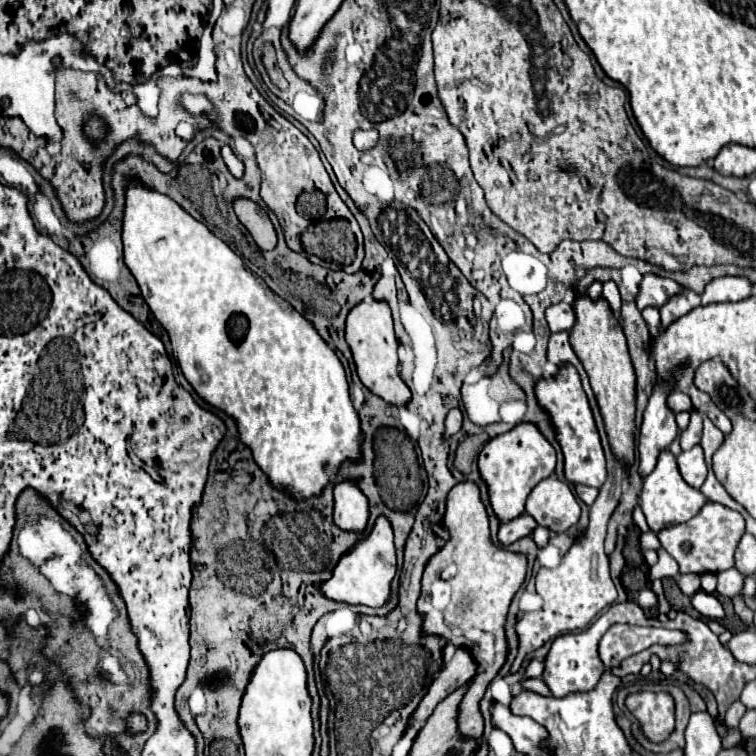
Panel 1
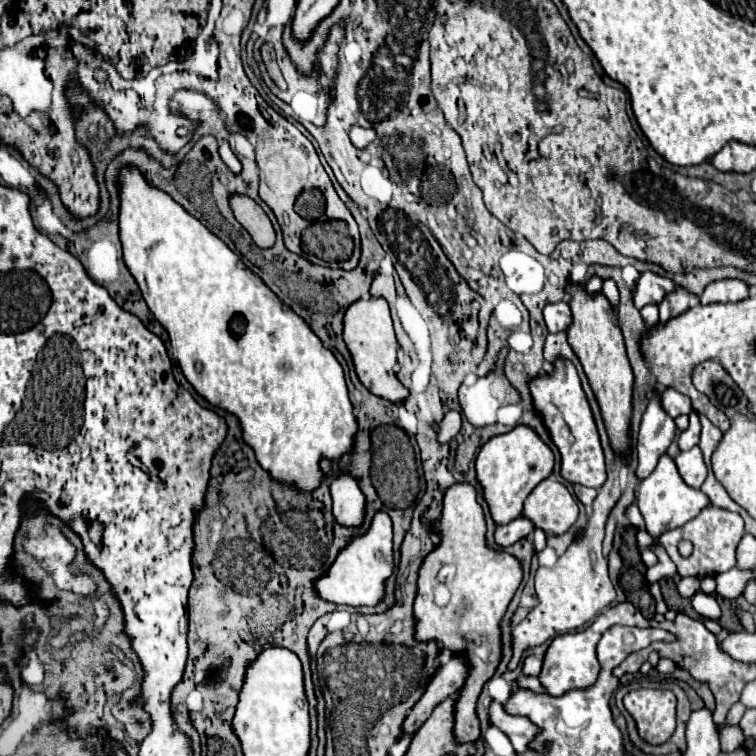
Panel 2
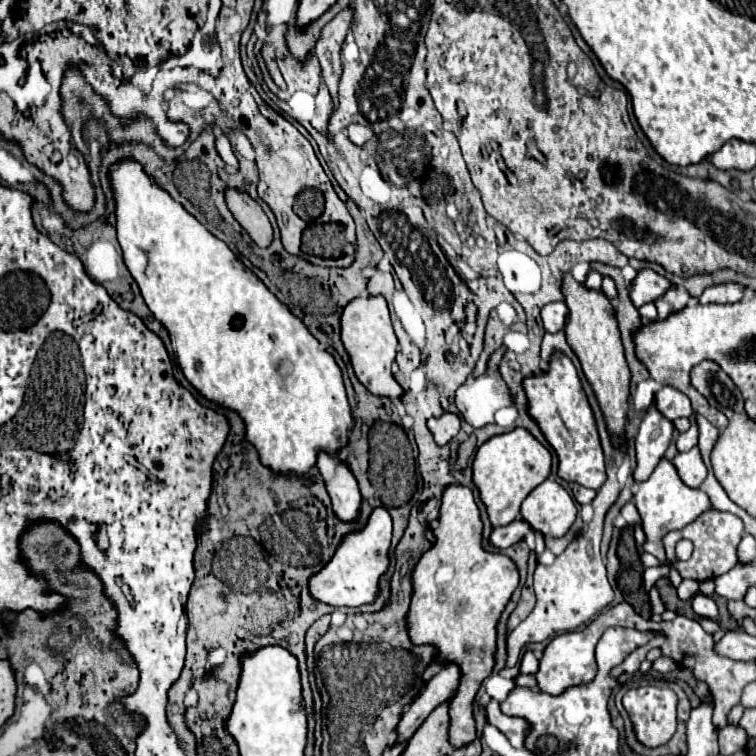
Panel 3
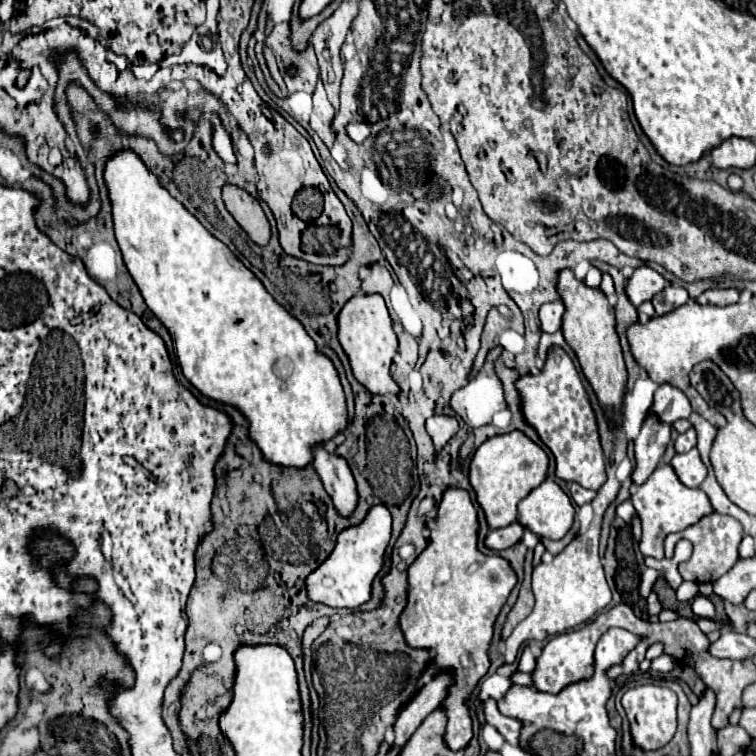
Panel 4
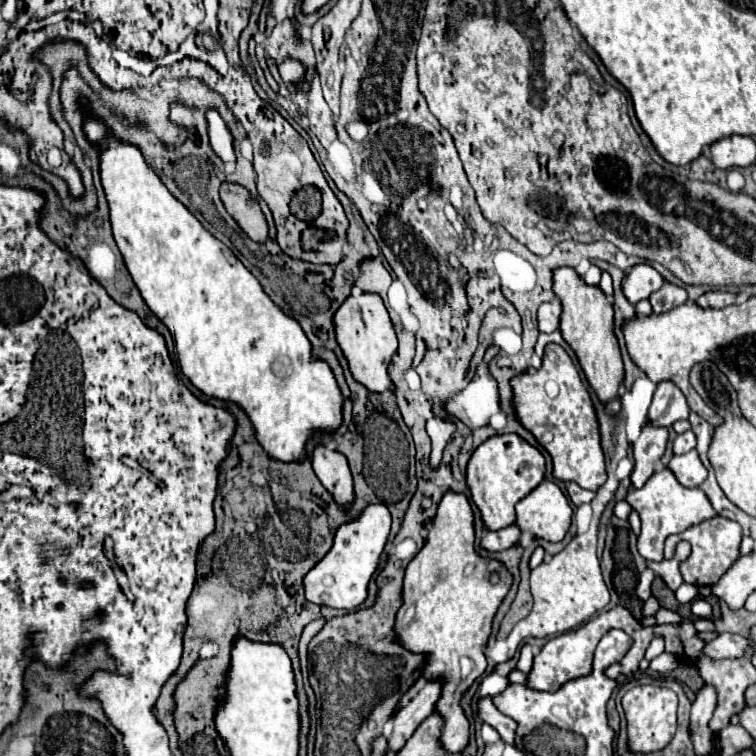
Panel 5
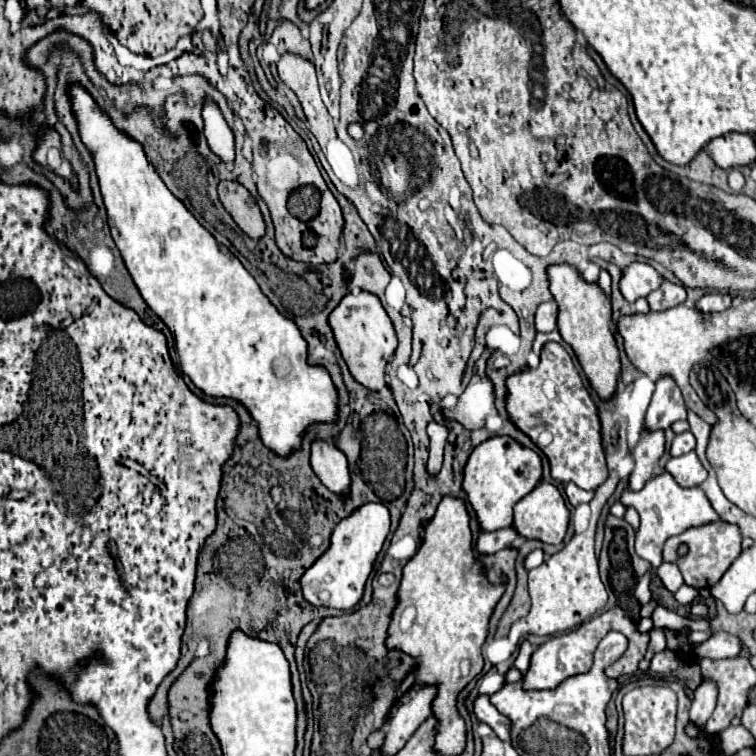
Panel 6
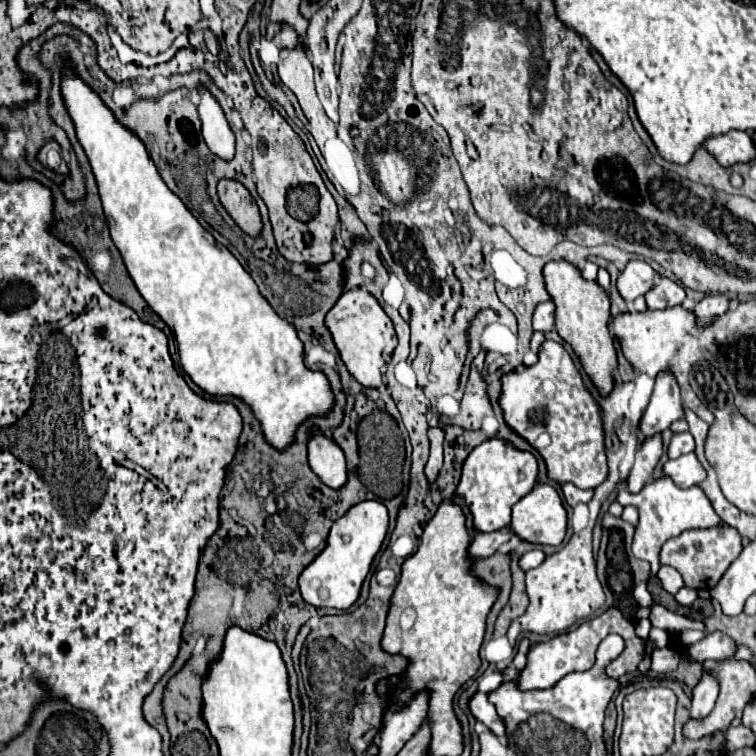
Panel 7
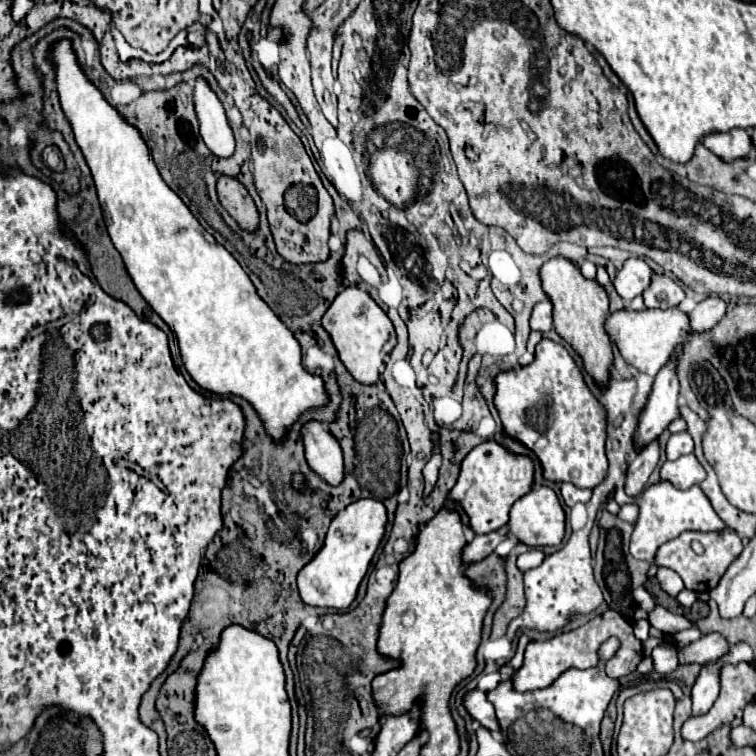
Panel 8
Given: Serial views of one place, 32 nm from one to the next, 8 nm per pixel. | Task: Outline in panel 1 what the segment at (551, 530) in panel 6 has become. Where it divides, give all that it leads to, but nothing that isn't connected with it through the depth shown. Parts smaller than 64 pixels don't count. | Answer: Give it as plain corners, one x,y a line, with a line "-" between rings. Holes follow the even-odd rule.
544,478
528,496
526,512
534,516
540,526
558,534
578,522
582,508
566,482
558,478

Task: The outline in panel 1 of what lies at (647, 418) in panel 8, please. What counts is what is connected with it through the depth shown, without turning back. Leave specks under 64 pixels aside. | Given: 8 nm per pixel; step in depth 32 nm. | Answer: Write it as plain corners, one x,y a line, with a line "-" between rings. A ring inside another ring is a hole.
676,390
676,392
672,392
672,394
668,396
668,406
670,406
676,414
682,412
682,410
692,410
690,398
688,398
684,392
680,392
680,390

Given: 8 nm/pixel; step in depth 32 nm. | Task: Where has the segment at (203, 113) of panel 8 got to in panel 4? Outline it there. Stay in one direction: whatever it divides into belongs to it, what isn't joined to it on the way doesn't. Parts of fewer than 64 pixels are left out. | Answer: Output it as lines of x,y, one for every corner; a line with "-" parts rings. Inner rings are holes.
212,114
212,130
214,130
214,150
218,152
218,156
226,162
226,164
236,164
236,156
232,150
232,142
230,136
226,134
226,130
220,124
220,118
216,114

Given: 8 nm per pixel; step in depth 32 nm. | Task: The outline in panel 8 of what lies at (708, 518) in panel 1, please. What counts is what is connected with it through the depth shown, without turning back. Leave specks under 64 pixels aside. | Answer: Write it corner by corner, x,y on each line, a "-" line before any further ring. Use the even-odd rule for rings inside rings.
724,528
720,532
694,532
692,530
692,532
682,532
678,538
662,544
656,554
656,564
678,572
688,590
708,592
708,590
716,588
718,580
728,570
728,566
740,556
740,552
742,552
740,536
730,528
-
694,544
702,546
700,554
694,552

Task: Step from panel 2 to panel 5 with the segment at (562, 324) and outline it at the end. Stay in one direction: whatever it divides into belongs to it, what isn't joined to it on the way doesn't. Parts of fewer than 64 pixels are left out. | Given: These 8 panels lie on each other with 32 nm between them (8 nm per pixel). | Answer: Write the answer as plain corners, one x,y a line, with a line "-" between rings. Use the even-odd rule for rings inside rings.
558,300
546,302
538,308
538,330
540,332
554,332
560,326
560,312
562,304

